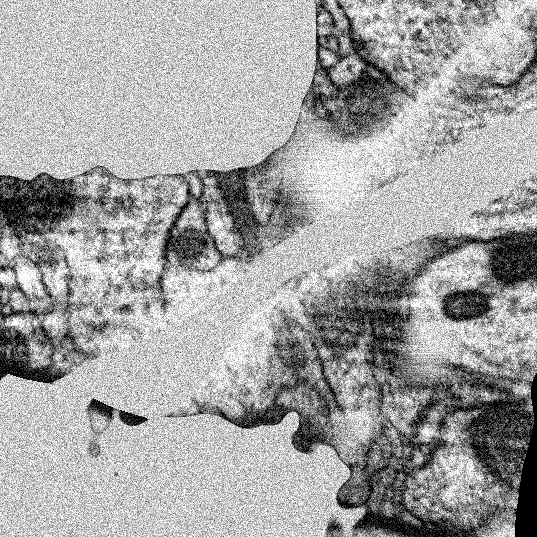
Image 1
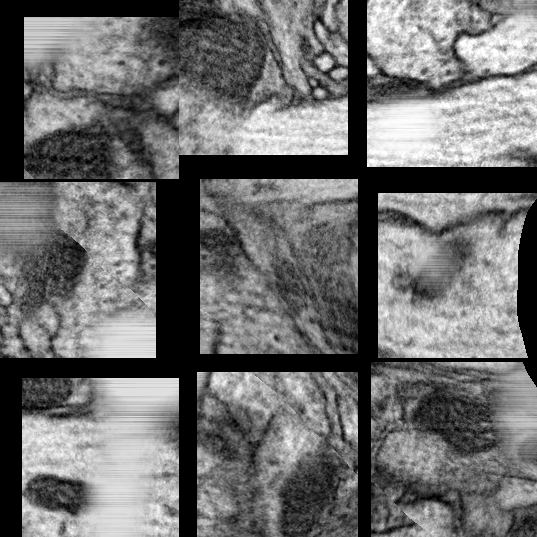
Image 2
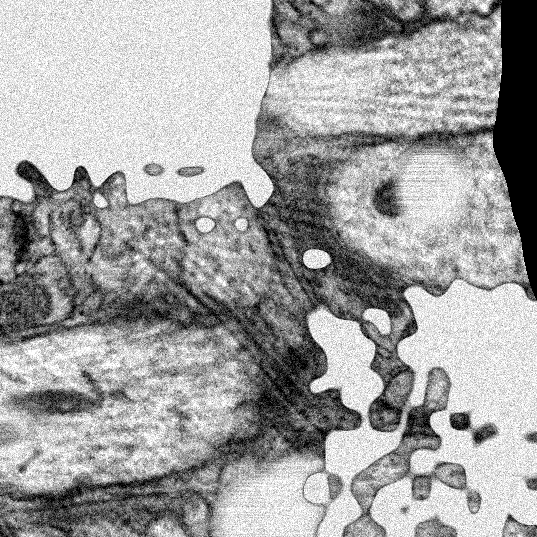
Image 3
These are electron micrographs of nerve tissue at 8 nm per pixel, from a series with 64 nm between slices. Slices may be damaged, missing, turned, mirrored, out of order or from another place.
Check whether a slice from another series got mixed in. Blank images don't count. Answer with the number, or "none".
none

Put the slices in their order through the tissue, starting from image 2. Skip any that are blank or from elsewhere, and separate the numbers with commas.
2, 3, 1

